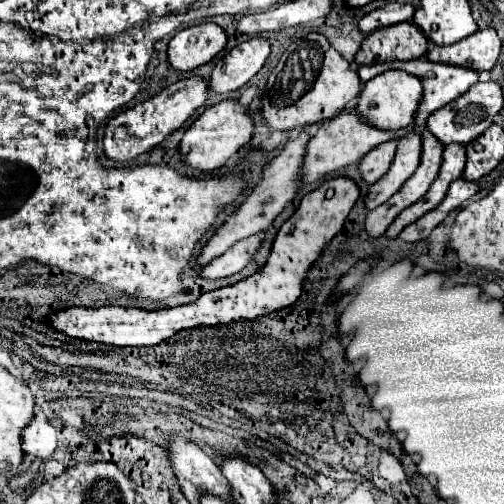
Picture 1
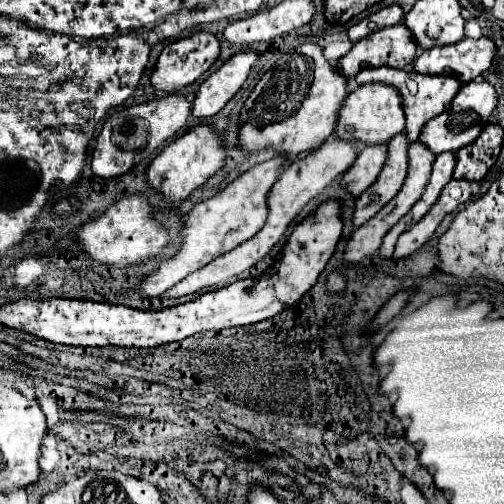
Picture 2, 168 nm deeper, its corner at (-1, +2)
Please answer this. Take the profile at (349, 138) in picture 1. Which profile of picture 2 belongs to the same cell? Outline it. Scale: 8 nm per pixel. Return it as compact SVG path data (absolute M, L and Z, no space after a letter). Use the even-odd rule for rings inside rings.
M329 138L327 142L323 142L317 150L309 152L309 156L303 156L301 160L295 160L291 166L287 166L279 180L273 184L269 196L267 196L267 206L269 206L269 216L265 226L245 244L237 246L235 250L219 256L217 260L213 260L211 264L203 266L201 270L189 274L185 280L181 280L179 284L175 284L173 288L169 288L167 292L163 292L161 298L179 298L179 296L187 296L187 294L195 294L203 288L209 286L219 286L225 280L253 268L261 258L265 258L271 248L281 240L281 236L287 232L287 228L293 224L293 220L297 218L297 214L303 210L303 206L315 198L317 194L321 194L325 190L327 184L331 184L333 180L339 178L339 174L343 174L357 158L357 144L353 140L339 140L339 138Z

